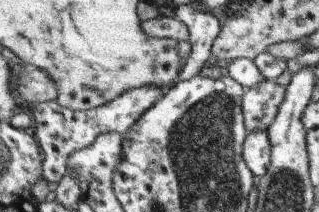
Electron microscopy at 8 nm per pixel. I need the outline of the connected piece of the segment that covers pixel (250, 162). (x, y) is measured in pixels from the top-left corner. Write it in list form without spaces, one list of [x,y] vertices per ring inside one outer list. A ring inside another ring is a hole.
[[[267,130],[246,135],[242,156],[253,175],[261,177],[267,173],[271,161],[270,151],[271,146]]]

